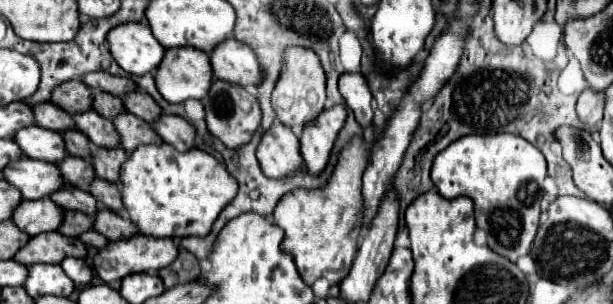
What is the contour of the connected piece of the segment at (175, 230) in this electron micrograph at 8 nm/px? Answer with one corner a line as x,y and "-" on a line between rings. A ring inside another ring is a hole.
168,143
160,145
140,145
134,149
120,169
120,195
124,205
124,217
128,217
142,235
150,237
190,237
210,233
212,223
220,211
236,197
238,185
230,177
226,167
202,149
188,149
178,153

